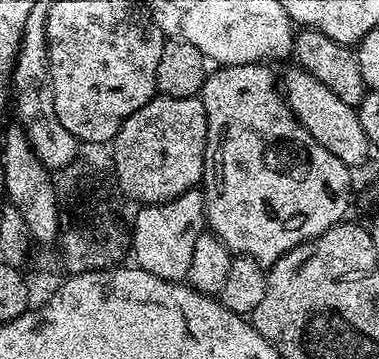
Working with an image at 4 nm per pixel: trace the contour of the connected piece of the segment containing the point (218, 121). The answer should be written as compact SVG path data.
M243 62L241 66L221 65L213 74L211 71L205 77L204 87L198 95L200 102L206 108L206 124L208 125L202 179L204 217L207 229L218 235L222 244L226 244L226 248L231 250L233 255L252 258L264 268L272 267L286 252L317 238L322 232L326 232L331 226L341 221L347 215L344 213L348 210L348 197L352 194L352 178L348 175L351 174L349 166L342 164L342 160L338 160L338 156L326 152L326 148L322 148L322 144L318 144L318 140L314 140L314 136L310 136L310 132L306 132L306 128L302 128L302 124L292 115L292 109L288 107L281 87L278 85L277 75L275 78L267 70L268 68L267 65L255 62Z

